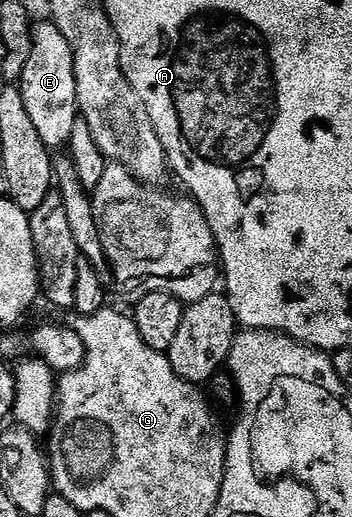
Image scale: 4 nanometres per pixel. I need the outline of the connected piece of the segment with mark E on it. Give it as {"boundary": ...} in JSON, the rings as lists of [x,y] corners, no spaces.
{"boundary":[[[51,19],[37,20],[32,26],[30,59],[26,59],[26,67],[20,76],[18,88],[22,103],[26,103],[26,112],[30,114],[44,146],[49,151],[63,150],[74,135],[74,123],[78,119],[74,55],[66,35],[58,31]]]}

